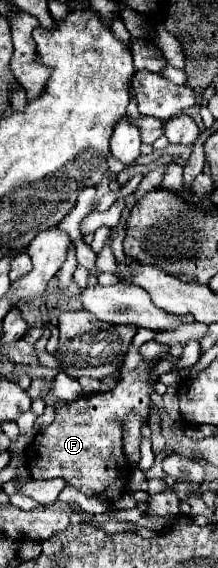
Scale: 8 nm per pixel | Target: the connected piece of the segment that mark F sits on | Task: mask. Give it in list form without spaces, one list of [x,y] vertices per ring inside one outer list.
[[[131,349],[121,367],[121,379],[115,389],[107,393],[97,393],[91,397],[81,397],[77,401],[57,401],[55,421],[39,431],[27,449],[27,467],[33,479],[49,480],[61,477],[67,485],[77,487],[85,495],[101,497],[113,501],[121,497],[125,481],[129,475],[129,463],[123,455],[123,429],[121,423],[127,413],[135,411],[141,419],[149,413],[149,395],[153,387],[149,385],[149,369],[137,349]]]

